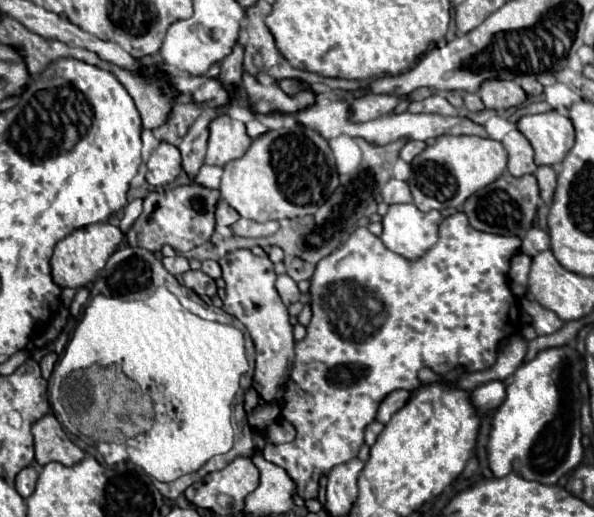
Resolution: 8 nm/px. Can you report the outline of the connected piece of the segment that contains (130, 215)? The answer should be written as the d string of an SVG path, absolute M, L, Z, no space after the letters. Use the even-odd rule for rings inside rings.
M142 199L130 201L130 203L124 207L124 217L122 217L122 221L120 221L120 229L126 233L126 231L132 227L132 223L140 217L140 213L142 213Z

